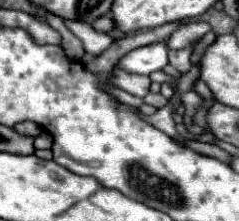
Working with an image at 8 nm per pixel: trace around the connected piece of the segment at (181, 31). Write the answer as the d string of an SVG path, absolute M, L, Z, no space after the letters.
M187 21L179 29L175 29L173 35L169 37L169 49L183 49L183 47L191 45L193 41L201 39L207 31L211 31L211 25L209 23Z

